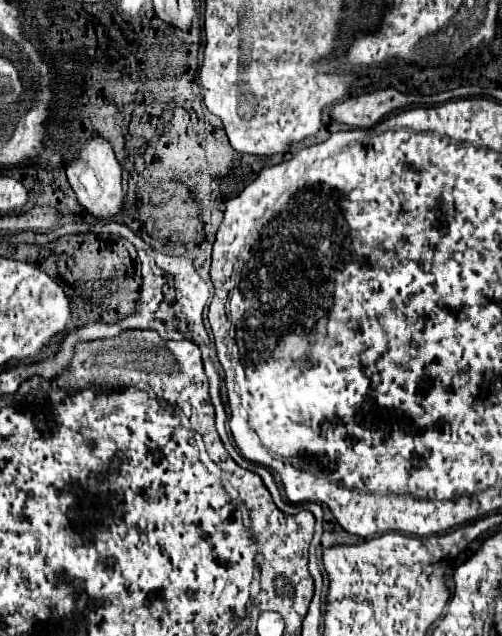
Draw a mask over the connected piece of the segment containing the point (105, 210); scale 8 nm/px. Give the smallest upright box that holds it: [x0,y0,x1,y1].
[66,135,124,221]

